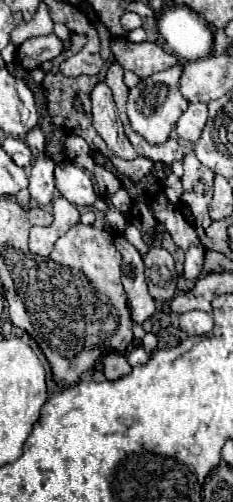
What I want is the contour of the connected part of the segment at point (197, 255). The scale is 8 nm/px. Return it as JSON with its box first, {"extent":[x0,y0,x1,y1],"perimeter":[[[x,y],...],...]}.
{"extent":[183,246,203,280],"perimeter":[[[193,246],[187,250],[185,254],[185,270],[183,270],[183,278],[187,280],[195,280],[201,274],[203,268],[203,250],[199,246]]]}

